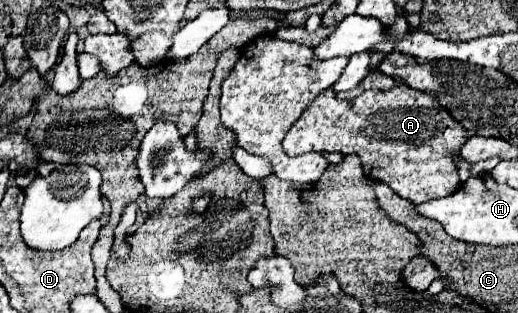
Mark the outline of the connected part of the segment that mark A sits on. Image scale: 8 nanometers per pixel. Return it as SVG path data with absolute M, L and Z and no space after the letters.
M397 82L393 90L367 90L351 102L337 100L333 90L325 90L291 126L282 146L290 157L307 152L357 154L369 180L383 182L401 198L417 204L459 190L461 182L453 154L459 152L465 142L467 130L449 118L449 112L433 94Z

